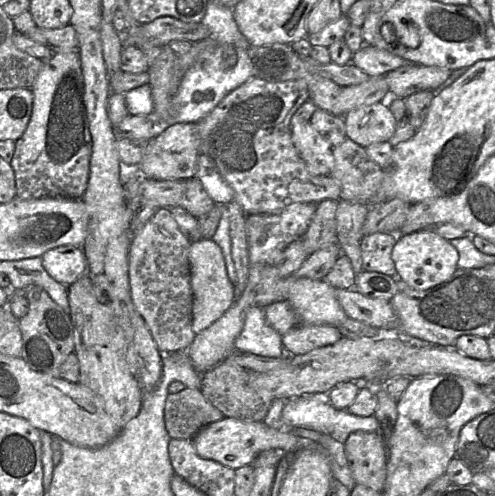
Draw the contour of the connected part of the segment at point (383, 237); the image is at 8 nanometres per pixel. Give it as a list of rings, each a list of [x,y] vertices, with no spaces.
[[[374,233],[361,239],[363,271],[380,272],[398,283],[399,275],[392,259],[392,251],[397,242],[395,233]]]

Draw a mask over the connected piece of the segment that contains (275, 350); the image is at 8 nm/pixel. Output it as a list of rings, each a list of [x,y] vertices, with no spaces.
[[[253,306],[246,311],[243,328],[234,347],[243,353],[281,358],[283,335],[269,325],[264,311],[264,307],[260,306]]]

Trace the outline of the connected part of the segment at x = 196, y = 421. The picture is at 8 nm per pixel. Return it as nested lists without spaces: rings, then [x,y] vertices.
[[[186,388],[177,394],[169,394],[164,409],[164,422],[171,439],[192,440],[194,436],[205,426],[228,418],[212,405],[199,389]]]

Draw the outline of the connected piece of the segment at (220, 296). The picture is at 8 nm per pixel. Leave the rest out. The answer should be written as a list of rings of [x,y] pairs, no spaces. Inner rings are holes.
[[[212,239],[192,242],[189,261],[194,296],[193,331],[197,335],[220,319],[234,304],[235,287],[228,277],[223,252]]]

